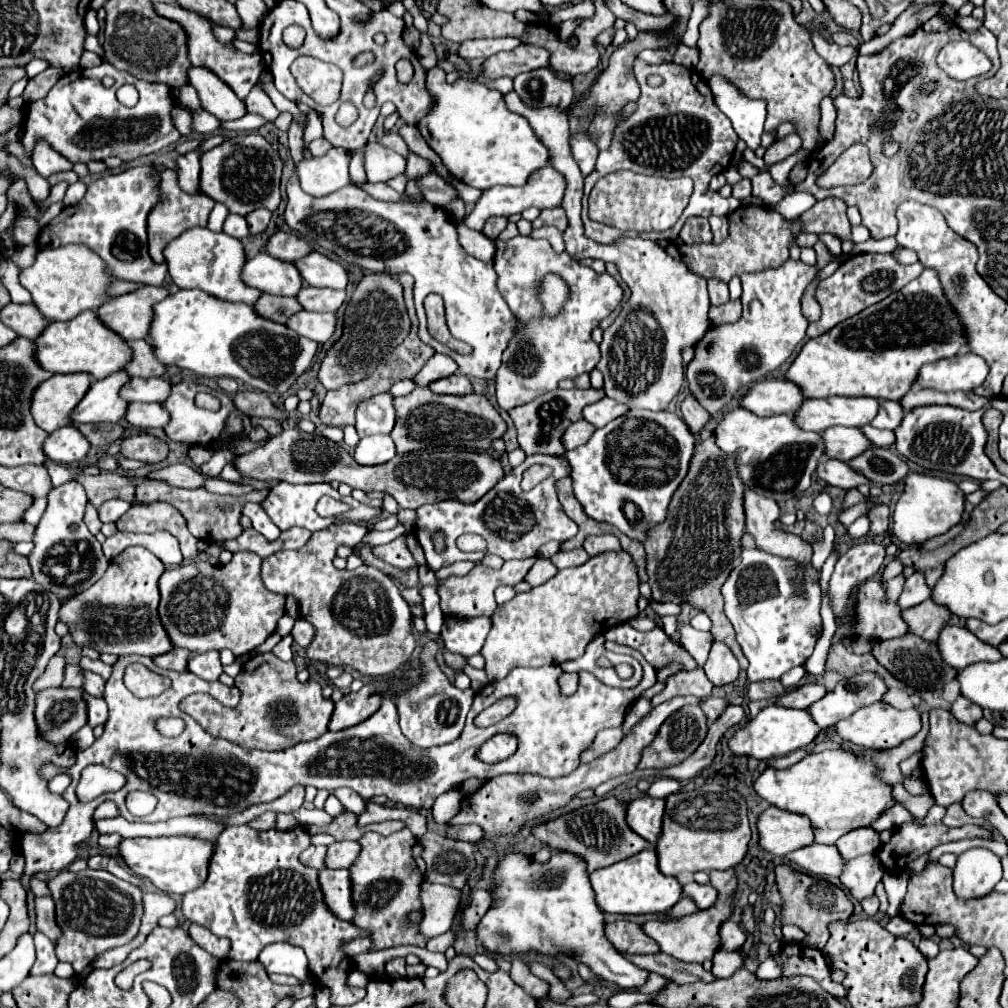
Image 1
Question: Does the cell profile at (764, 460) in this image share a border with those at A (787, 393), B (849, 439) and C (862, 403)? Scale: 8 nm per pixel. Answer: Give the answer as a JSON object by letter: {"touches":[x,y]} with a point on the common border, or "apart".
{"A":{"touches":[764,415]},"B":{"touches":[824,444]},"C":{"touches":[803,428]}}

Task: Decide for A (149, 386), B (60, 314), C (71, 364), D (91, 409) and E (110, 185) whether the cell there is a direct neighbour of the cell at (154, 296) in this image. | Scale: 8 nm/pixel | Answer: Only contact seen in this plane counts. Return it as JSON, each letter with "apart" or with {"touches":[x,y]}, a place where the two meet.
{"A":"apart","B":{"touches":[103,304]},"C":{"touches":[109,327]},"D":"apart","E":{"touches":[153,284]}}

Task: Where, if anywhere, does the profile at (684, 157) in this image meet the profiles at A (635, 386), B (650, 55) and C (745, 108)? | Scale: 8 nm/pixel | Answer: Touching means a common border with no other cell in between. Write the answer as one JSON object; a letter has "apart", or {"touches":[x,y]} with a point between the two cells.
{"A":{"touches":[582,221]},"B":{"touches":[653,63]},"C":{"touches":[720,109]}}

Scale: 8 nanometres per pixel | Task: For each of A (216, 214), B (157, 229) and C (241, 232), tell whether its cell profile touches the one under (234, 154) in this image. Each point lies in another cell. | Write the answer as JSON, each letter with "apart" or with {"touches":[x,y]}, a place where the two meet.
{"A":{"touches":[224,204]},"B":{"touches":[209,196]},"C":{"touches":[238,214]}}

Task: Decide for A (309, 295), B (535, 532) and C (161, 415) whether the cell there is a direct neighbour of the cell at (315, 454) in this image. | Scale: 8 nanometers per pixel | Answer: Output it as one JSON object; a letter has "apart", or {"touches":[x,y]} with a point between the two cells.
{"A":"apart","B":{"touches":[459,500]},"C":"apart"}

